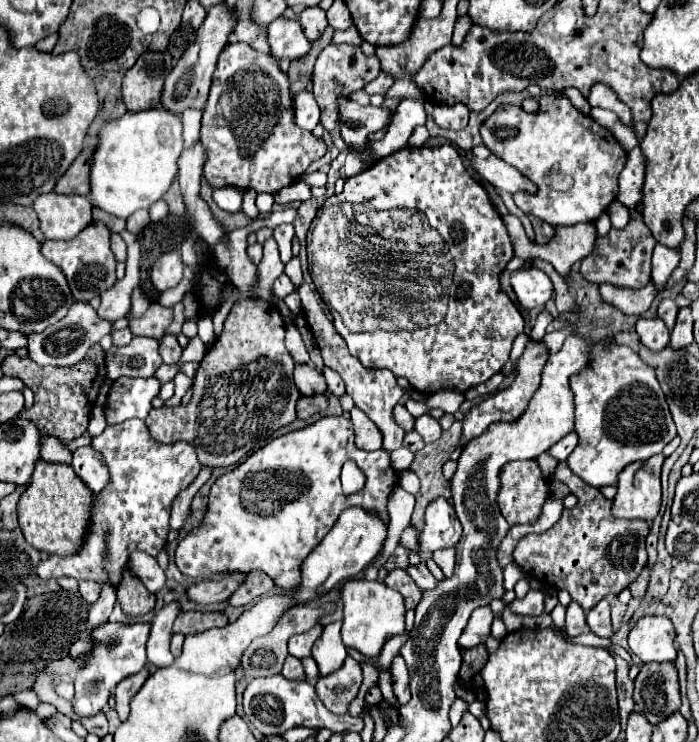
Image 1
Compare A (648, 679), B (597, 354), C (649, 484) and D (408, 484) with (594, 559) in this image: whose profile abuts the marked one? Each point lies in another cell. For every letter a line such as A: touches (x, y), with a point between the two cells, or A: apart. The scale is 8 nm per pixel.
A: apart
B: touches (580, 477)
C: touches (626, 518)
D: apart

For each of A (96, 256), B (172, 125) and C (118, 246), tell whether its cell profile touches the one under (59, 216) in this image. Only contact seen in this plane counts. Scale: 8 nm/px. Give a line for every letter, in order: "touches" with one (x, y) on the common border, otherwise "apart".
A: touches (69, 238)
B: touches (90, 201)
C: apart

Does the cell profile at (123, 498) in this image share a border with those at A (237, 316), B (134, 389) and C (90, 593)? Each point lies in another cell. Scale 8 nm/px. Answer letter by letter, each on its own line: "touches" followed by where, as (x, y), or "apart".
A: touches (173, 443)
B: touches (125, 420)
C: touches (90, 579)

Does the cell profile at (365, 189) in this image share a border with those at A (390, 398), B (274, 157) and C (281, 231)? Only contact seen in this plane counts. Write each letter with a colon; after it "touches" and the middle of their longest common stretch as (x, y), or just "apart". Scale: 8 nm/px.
A: touches (357, 357)
B: apart
C: apart

